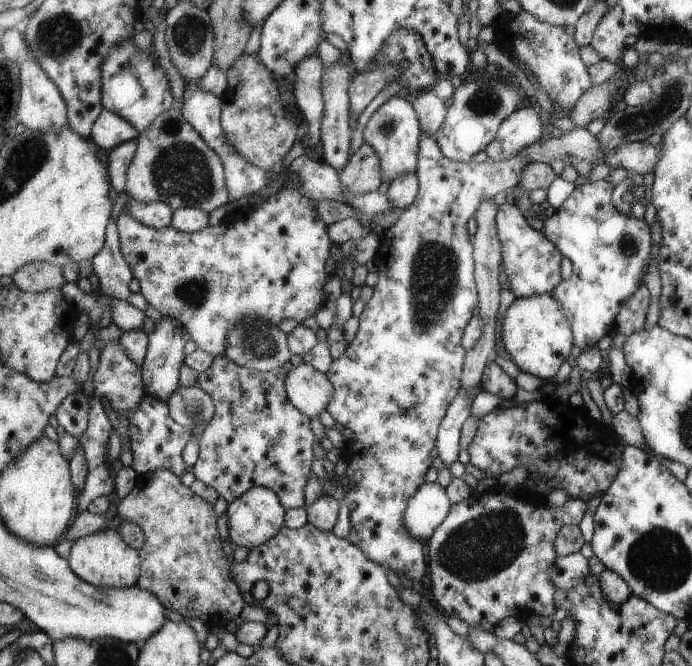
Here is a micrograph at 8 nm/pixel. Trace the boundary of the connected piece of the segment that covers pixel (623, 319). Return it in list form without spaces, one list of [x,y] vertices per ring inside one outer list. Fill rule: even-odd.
[[[642,281],[633,292],[633,298],[621,306],[621,314],[617,314],[617,331],[625,337],[643,330],[645,315],[650,303],[649,292]]]

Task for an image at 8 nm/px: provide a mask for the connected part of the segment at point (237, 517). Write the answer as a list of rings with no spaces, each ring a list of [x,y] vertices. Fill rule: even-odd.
[[[253,487],[240,494],[235,500],[228,503],[224,512],[226,514],[227,532],[230,542],[235,546],[245,546],[253,548],[263,545],[271,537],[275,537],[281,529],[283,522],[284,507],[281,506],[280,499],[269,487]]]

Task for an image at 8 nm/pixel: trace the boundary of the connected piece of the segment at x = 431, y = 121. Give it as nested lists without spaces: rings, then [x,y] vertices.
[[[431,88],[415,92],[415,98],[411,99],[411,103],[419,116],[420,130],[434,138],[446,115],[445,104]]]

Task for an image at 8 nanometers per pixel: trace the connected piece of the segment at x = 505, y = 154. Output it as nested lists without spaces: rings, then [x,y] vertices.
[[[531,105],[515,109],[498,126],[496,137],[484,151],[489,159],[502,160],[519,154],[521,149],[540,140],[543,133],[537,110]]]

